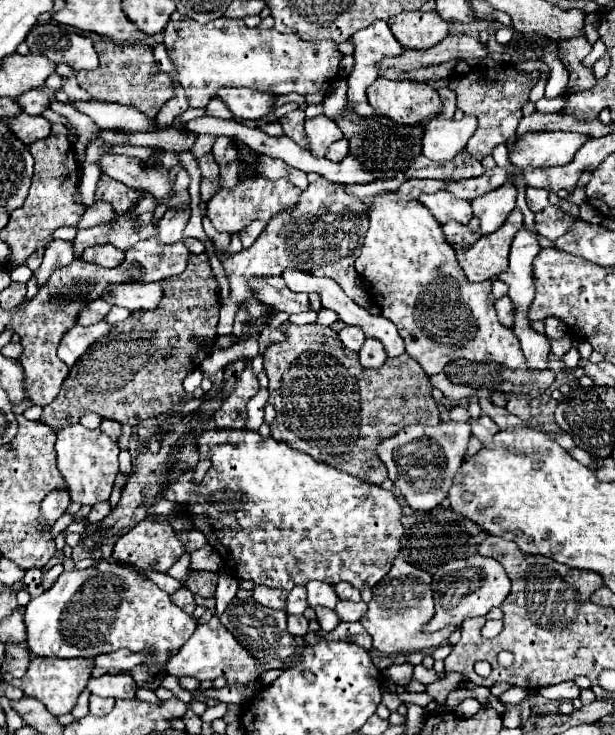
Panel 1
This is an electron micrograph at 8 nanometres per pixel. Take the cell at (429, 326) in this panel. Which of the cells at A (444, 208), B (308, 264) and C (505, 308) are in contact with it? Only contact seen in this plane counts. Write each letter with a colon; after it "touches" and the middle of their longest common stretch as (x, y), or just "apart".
A: touches (430, 212)
B: touches (361, 248)
C: touches (498, 317)

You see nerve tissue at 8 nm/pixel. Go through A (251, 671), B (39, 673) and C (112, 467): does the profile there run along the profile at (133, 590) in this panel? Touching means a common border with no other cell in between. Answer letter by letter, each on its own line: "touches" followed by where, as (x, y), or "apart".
A: touches (189, 638)
B: touches (62, 658)
C: apart

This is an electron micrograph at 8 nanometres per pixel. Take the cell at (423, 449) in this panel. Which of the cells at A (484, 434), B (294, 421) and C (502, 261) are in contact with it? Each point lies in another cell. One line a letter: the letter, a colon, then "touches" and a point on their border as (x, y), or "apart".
A: touches (470, 426)
B: touches (395, 434)
C: apart

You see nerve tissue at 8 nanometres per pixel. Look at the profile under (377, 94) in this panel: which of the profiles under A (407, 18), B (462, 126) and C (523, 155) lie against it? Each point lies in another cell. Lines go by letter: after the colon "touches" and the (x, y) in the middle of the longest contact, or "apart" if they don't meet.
A: apart
B: touches (431, 118)
C: apart

